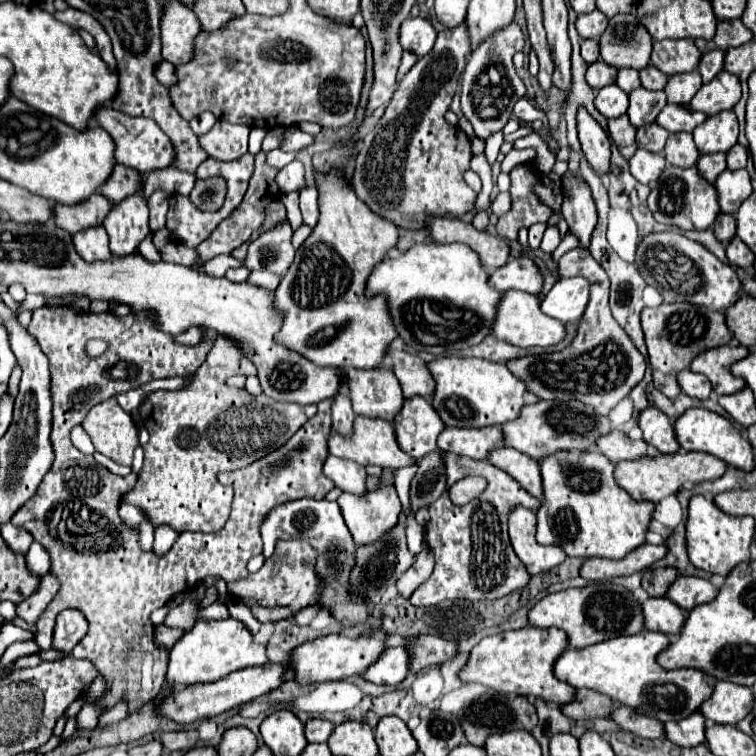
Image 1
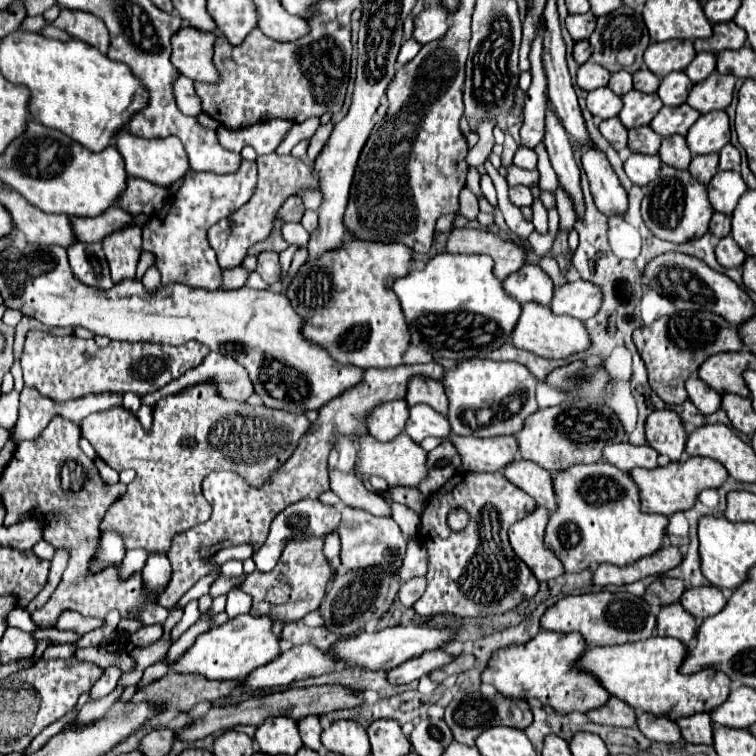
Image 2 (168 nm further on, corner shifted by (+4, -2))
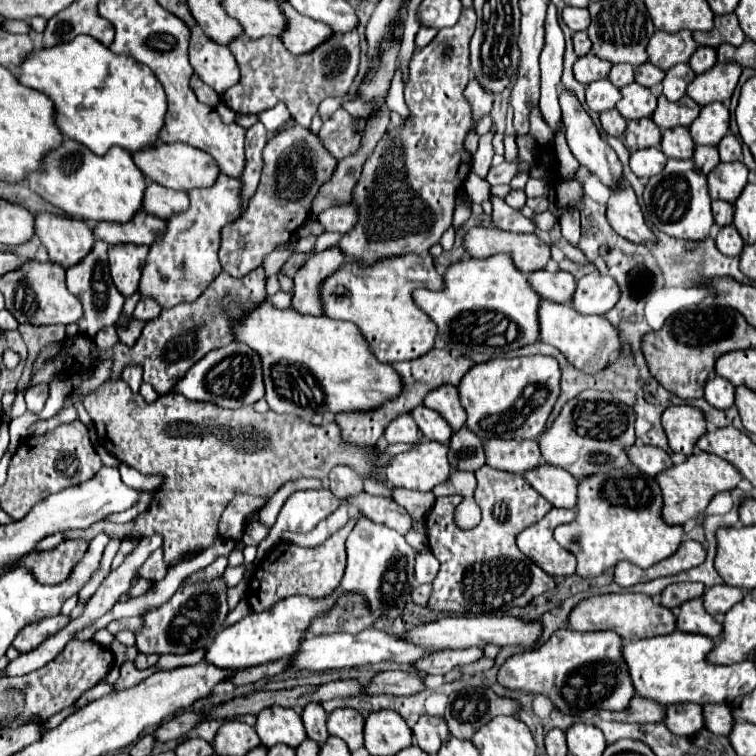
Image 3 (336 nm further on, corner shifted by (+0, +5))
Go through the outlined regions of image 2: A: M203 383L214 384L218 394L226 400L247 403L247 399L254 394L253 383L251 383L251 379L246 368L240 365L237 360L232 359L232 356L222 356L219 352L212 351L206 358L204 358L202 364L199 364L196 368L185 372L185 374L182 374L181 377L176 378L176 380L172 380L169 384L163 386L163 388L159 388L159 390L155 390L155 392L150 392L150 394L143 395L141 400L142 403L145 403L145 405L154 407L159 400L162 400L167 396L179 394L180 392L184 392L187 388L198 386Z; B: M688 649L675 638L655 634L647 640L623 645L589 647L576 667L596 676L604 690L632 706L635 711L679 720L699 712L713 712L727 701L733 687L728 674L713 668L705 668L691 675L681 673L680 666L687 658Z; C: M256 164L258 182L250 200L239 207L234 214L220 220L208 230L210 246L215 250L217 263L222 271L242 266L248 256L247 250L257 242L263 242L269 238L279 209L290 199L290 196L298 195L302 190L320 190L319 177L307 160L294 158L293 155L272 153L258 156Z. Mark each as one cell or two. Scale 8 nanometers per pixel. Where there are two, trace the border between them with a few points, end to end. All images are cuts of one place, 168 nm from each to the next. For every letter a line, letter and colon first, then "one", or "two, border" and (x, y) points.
A: one
B: one
C: one

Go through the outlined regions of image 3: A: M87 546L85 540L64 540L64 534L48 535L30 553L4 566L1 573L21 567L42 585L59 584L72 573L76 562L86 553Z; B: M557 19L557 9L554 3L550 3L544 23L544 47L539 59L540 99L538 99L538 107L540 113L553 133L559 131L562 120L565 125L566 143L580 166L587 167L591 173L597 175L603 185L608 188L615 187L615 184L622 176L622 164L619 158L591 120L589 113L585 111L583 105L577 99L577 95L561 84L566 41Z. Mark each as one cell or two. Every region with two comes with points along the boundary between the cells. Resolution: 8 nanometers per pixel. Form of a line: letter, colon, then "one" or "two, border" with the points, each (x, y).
A: two, border (64, 540), (48, 549), (35, 548)
B: two, border (561, 85), (559, 87), (558, 103), (562, 119)

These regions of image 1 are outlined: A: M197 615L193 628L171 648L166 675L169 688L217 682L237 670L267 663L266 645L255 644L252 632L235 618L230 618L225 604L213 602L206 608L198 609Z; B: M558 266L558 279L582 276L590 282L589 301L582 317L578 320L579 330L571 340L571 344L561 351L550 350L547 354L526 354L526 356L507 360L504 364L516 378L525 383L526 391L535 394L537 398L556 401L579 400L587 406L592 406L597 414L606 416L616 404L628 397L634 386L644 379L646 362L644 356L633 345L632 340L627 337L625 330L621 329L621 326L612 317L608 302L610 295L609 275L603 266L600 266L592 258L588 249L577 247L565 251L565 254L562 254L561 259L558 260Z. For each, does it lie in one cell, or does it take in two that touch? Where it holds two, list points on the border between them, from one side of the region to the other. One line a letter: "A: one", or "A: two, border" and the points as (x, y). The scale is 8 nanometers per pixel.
A: two, border (229, 617), (227, 616), (224, 619), (198, 619)
B: one

